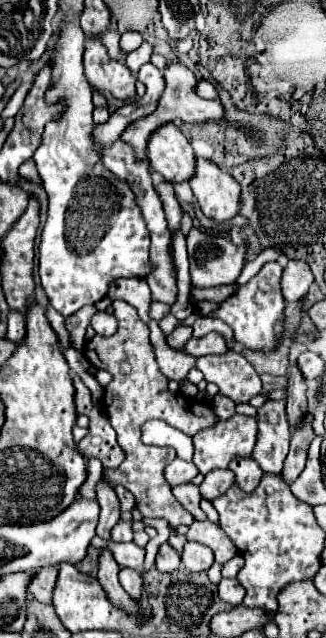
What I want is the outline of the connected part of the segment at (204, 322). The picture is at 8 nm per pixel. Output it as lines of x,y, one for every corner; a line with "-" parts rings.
197,317
193,323
193,335
195,337
203,337
209,331
219,331
223,335
227,335
227,341
233,341
233,331
229,325
225,325
221,319
215,317

